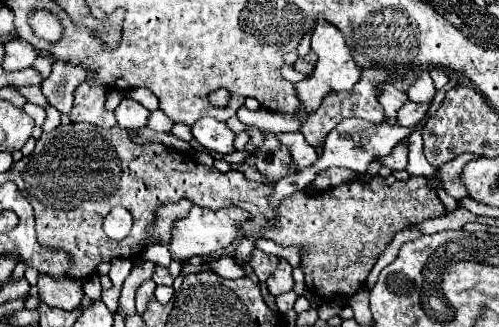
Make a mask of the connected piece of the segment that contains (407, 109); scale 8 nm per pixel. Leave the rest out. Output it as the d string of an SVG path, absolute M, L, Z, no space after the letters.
M408 101L408 103L402 107L402 111L398 111L396 121L398 121L398 125L402 125L402 127L410 127L410 125L416 125L416 123L426 115L426 111L428 111L428 105L418 105L418 103Z

